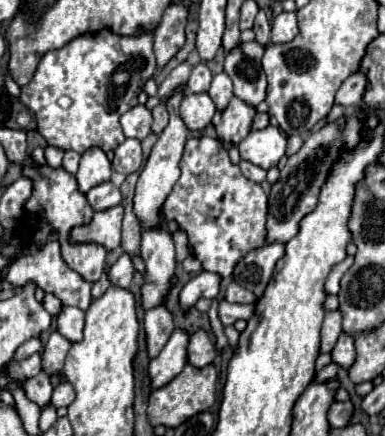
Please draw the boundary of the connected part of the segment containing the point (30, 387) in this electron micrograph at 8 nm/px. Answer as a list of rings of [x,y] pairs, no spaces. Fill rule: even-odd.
[[[41,371],[39,375],[25,381],[23,389],[25,389],[25,395],[27,395],[29,401],[37,403],[39,407],[45,407],[49,403],[49,399],[51,399],[51,393],[53,393],[51,377],[45,371]]]

